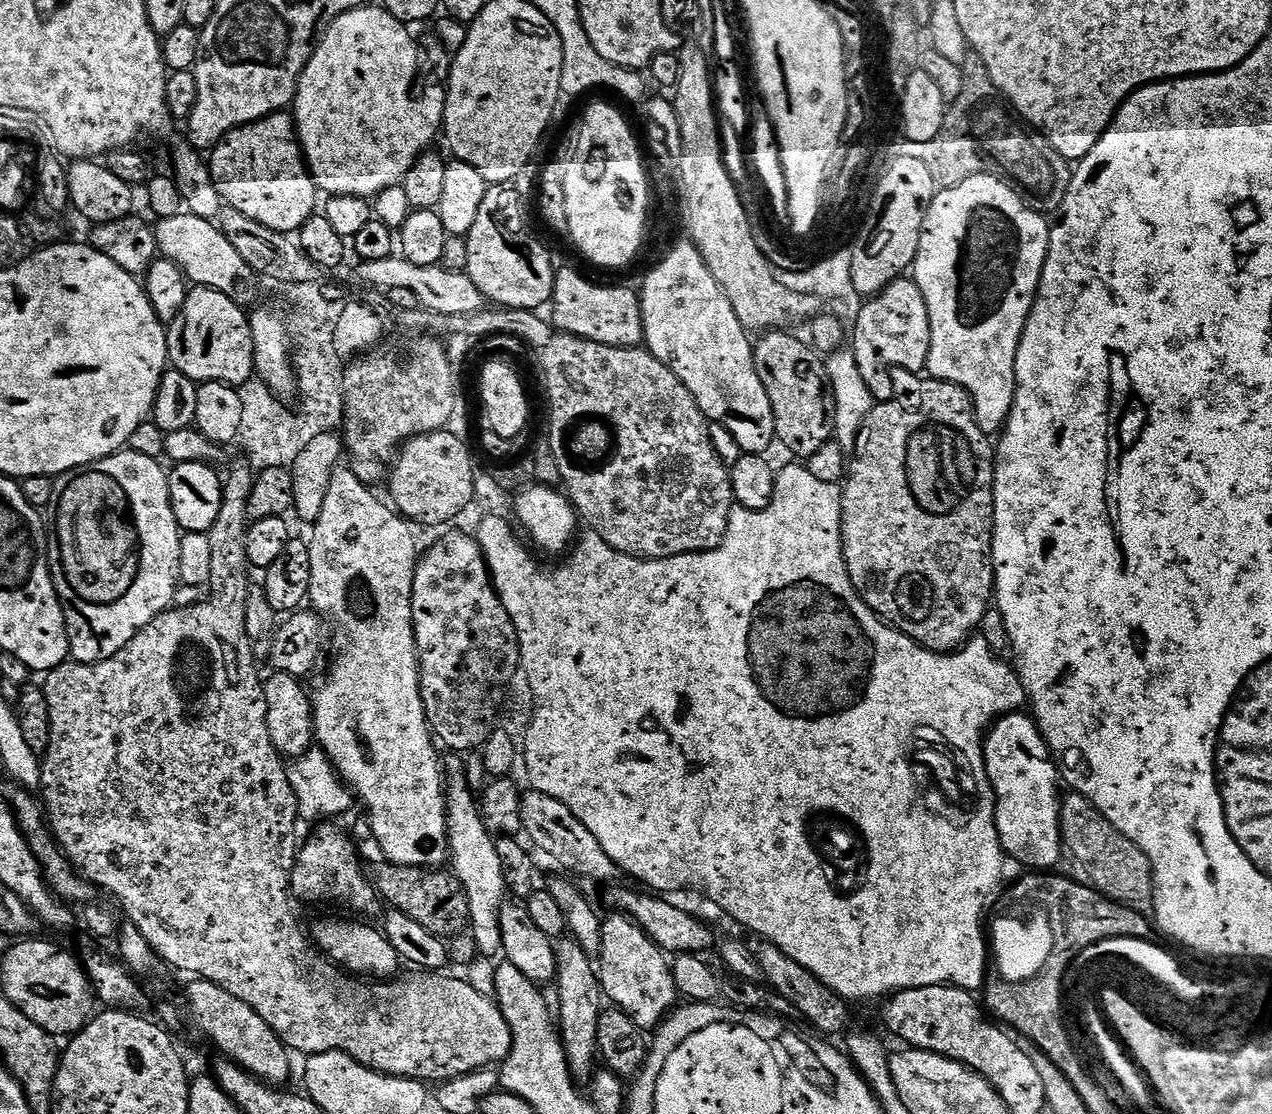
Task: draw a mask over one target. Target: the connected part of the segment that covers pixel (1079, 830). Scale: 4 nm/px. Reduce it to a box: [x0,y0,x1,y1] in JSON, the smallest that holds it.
[1060,791,1156,913]

